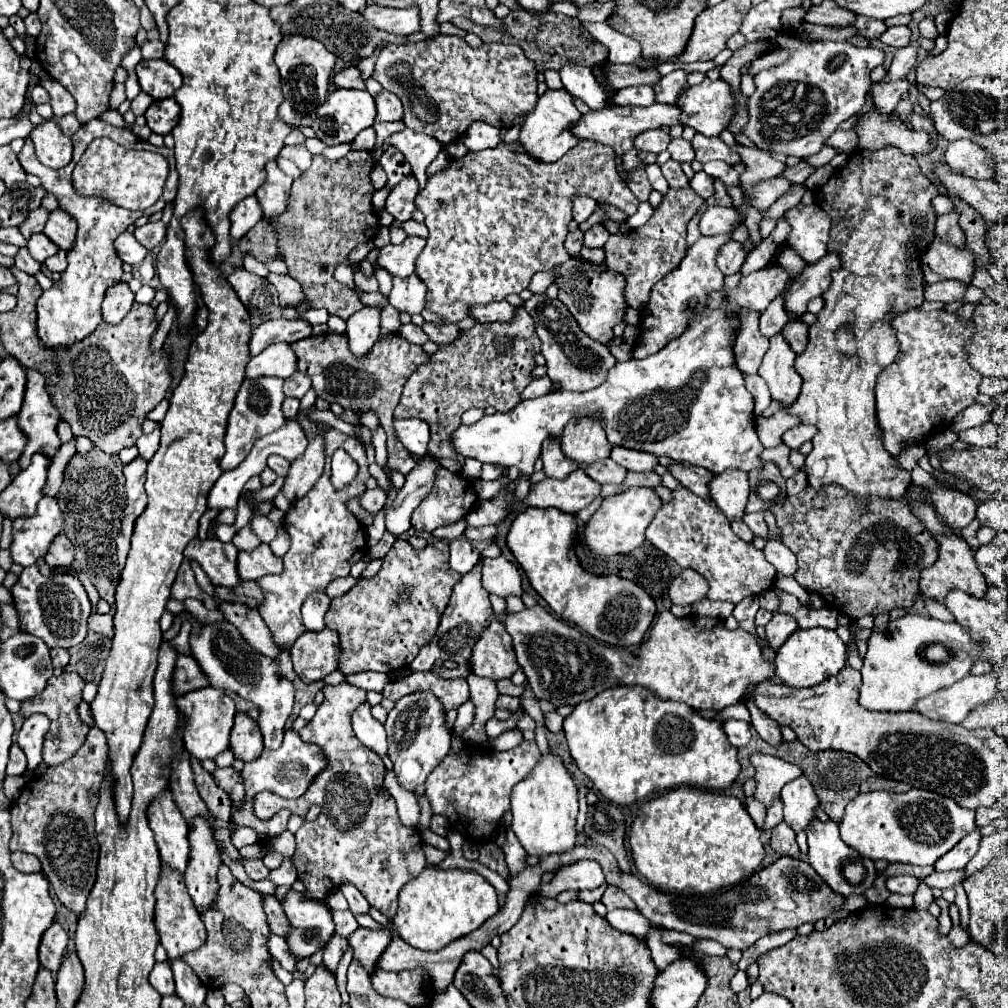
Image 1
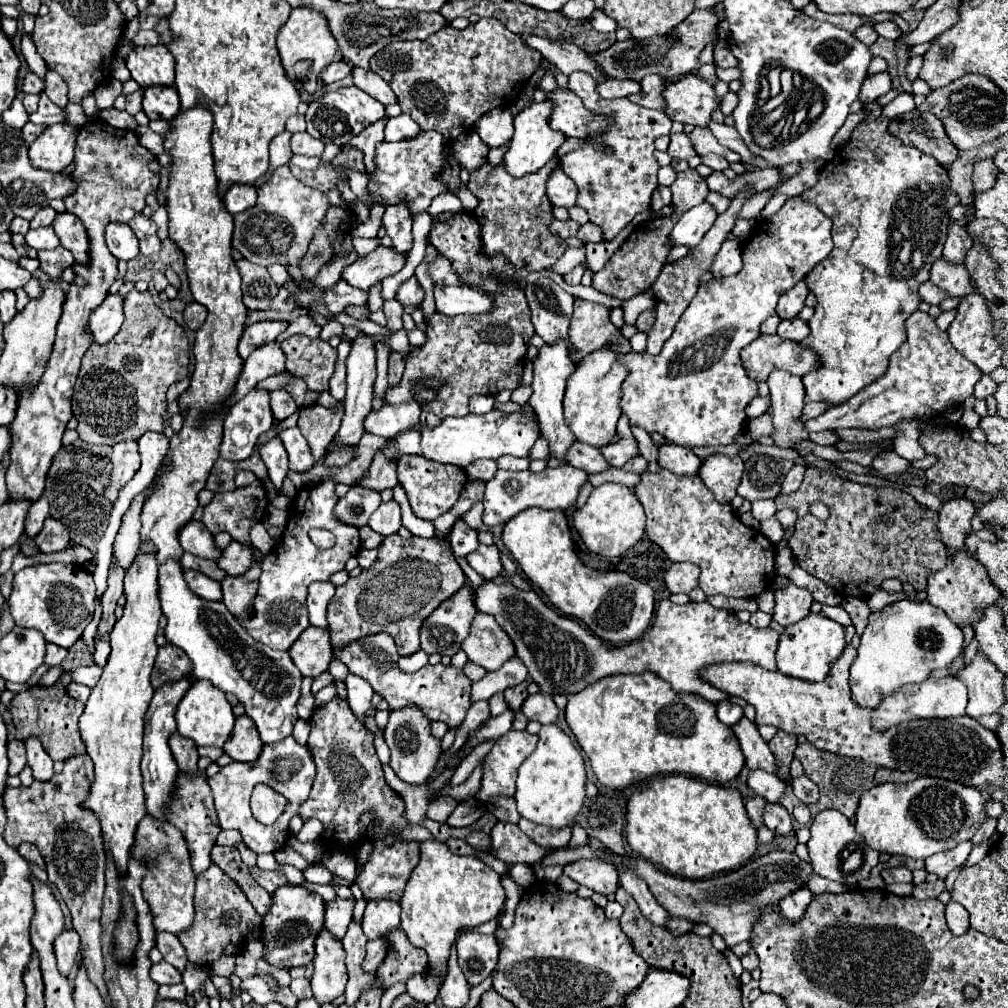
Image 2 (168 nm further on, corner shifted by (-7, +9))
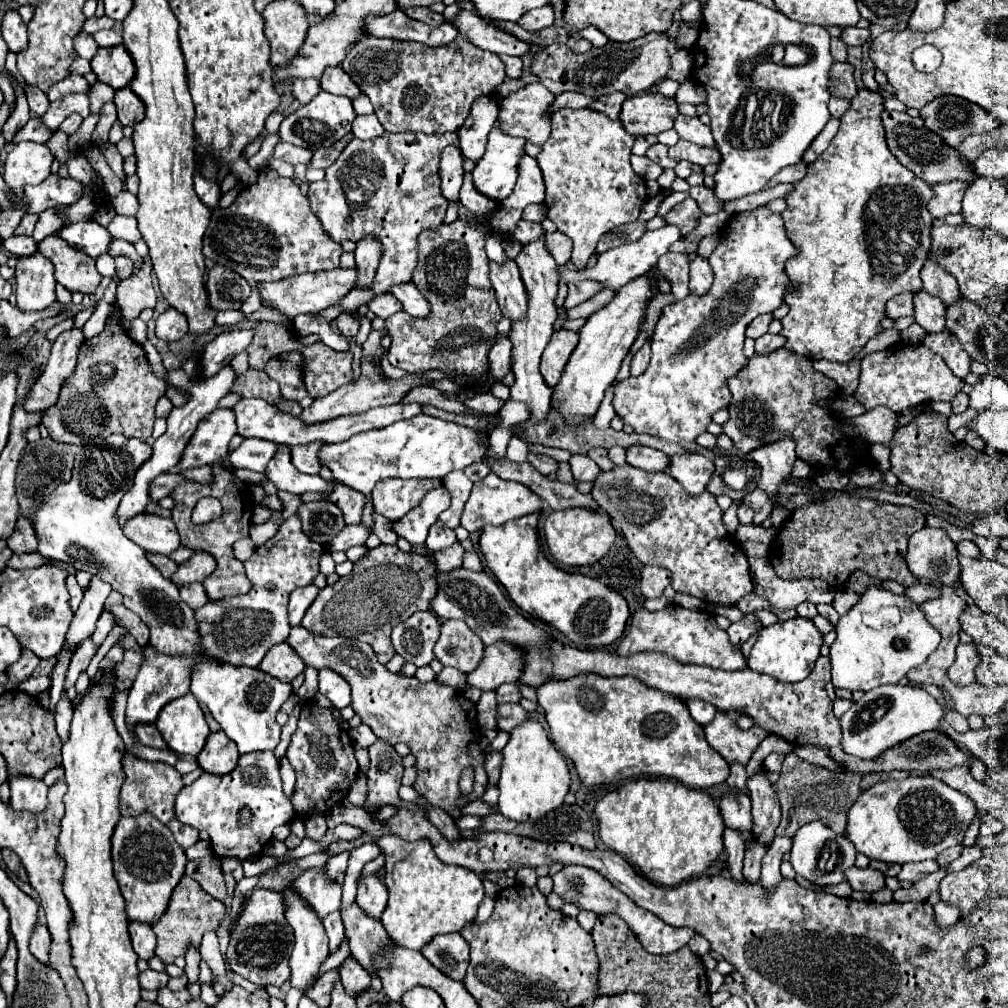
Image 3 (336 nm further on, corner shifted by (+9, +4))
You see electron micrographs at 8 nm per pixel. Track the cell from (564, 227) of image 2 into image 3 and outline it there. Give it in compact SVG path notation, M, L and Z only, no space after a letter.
M520 221L518 227L514 229L514 237L526 245L528 241L534 241L536 237L540 237L540 233L544 233L542 225L540 223L530 223L530 221Z

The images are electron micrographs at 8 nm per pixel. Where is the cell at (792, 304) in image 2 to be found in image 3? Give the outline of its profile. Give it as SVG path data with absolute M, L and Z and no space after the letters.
M768 313L768 315L760 315L760 317L756 317L750 325L748 325L748 329L746 329L746 337L750 337L750 339L758 339L758 337L762 337L766 331L768 331L768 323L772 321L772 315Z

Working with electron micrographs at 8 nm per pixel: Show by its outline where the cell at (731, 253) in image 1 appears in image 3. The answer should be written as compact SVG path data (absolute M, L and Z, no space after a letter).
M696 257L690 263L690 293L692 295L704 295L714 281L712 267L708 265L708 259Z

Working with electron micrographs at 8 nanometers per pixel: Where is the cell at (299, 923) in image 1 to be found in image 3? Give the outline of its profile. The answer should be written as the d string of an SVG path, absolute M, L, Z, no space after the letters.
M254 889L238 917L236 927L230 931L230 943L226 951L226 963L230 971L248 979L258 987L280 987L290 979L288 957L292 953L292 927L284 919L282 895L268 889Z

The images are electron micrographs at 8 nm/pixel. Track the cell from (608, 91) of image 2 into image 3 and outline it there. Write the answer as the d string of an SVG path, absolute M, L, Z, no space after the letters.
M562 93L562 95L558 95L552 101L552 105L550 105L550 109L548 109L546 115L552 115L552 113L556 113L560 109L566 109L566 107L570 107L570 109L584 109L592 101L594 101L592 97L584 97L582 93Z

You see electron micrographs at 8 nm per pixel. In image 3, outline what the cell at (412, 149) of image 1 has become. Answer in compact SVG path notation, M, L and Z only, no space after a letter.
M358 115L352 123L352 135L358 139L380 137L380 133L384 133L384 129L374 115Z

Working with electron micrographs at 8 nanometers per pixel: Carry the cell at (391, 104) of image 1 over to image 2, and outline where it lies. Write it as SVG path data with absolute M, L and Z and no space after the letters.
M354 66L352 76L354 76L354 86L358 86L360 90L364 90L366 94L370 94L372 98L376 98L378 102L382 102L384 106L398 102L398 98L396 98L396 94L392 92L392 88L390 88L378 74Z

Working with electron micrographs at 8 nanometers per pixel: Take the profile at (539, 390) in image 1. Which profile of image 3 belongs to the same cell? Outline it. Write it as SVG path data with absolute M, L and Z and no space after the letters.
M478 393L478 395L472 395L468 399L464 399L464 405L472 411L480 411L480 413L498 413L504 405L504 401L496 399L492 393Z

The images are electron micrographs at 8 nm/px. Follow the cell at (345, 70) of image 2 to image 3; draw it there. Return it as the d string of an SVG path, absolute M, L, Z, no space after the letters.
M308 79L308 81L296 81L296 83L292 83L292 95L294 95L294 99L300 105L310 103L318 93L320 93L318 79Z

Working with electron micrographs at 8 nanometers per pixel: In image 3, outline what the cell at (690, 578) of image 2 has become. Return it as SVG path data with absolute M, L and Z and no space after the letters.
M644 565L640 573L640 591L646 599L656 599L662 595L664 587L670 585L670 573L662 567Z

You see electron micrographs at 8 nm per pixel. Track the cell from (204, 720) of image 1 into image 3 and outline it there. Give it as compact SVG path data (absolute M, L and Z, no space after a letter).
M192 693L164 705L156 719L156 727L168 747L194 757L200 753L210 733L204 713Z

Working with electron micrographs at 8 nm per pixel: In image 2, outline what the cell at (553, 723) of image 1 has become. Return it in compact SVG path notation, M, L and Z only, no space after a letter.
M542 692L530 694L522 704L522 712L528 720L538 720L540 724L552 724L558 718L558 708L552 696L546 696Z

